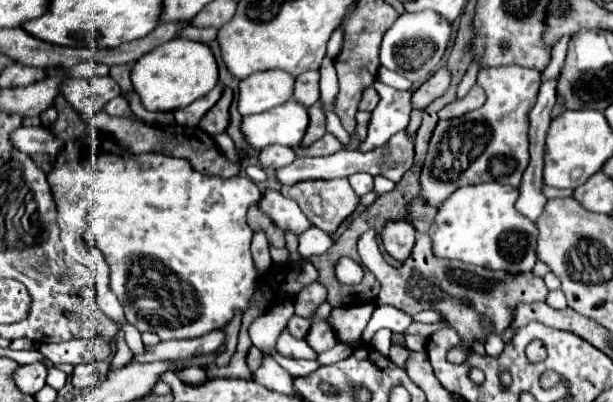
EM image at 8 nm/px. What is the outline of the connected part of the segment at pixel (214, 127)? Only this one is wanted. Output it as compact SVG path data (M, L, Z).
M223 87L223 95L219 99L219 103L215 103L215 107L211 107L211 111L207 111L207 115L201 119L199 127L203 131L207 131L209 135L217 135L223 133L227 123L229 123L229 105L233 101L233 91L229 87Z

